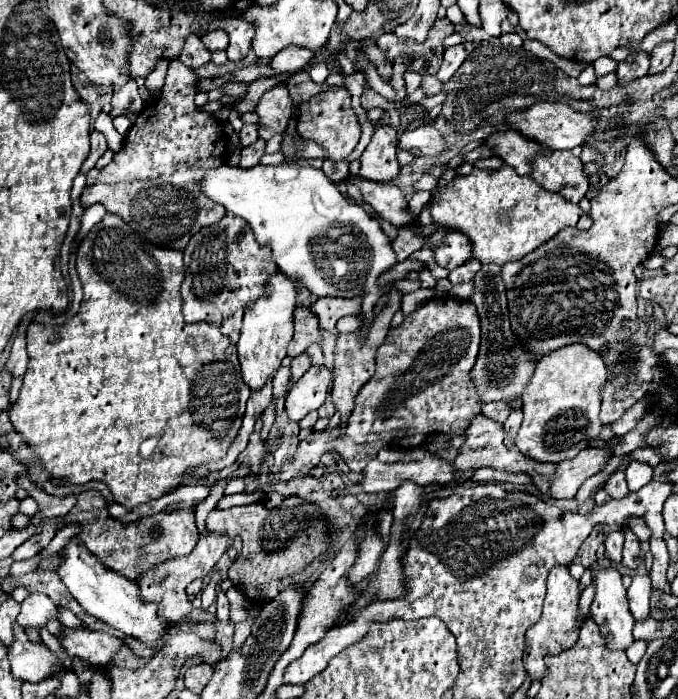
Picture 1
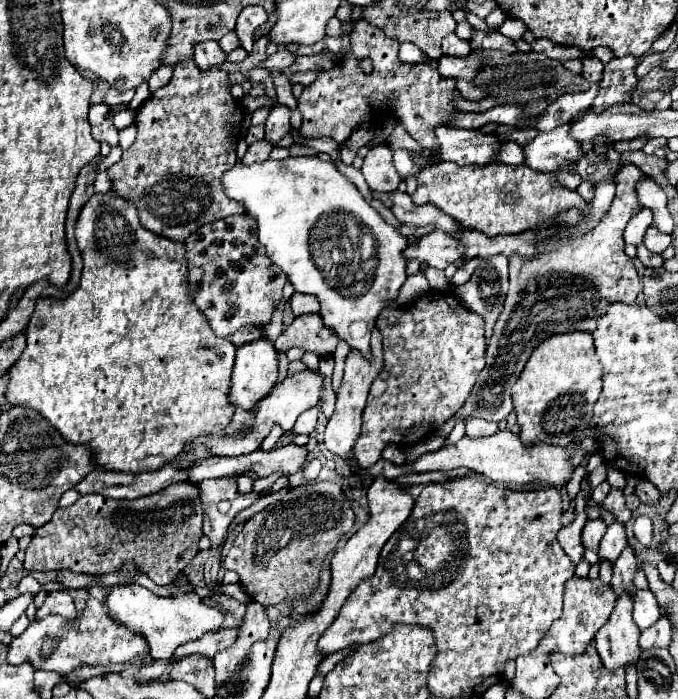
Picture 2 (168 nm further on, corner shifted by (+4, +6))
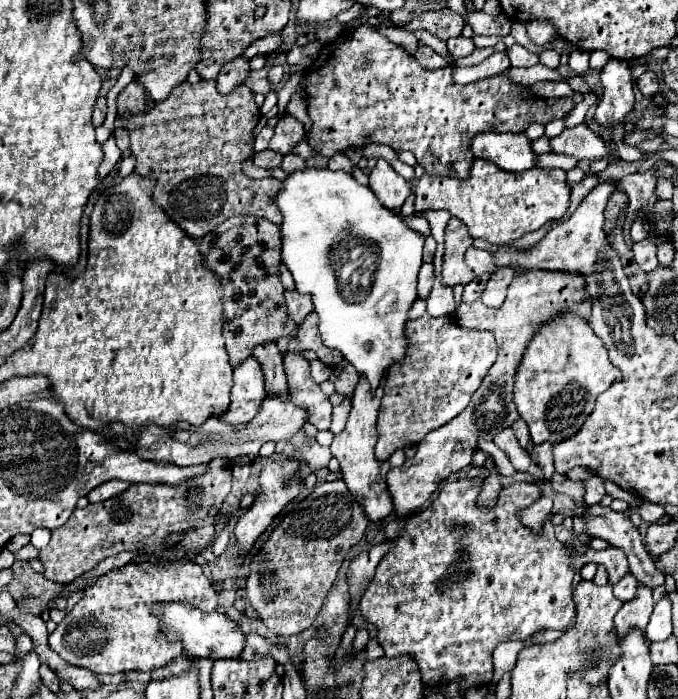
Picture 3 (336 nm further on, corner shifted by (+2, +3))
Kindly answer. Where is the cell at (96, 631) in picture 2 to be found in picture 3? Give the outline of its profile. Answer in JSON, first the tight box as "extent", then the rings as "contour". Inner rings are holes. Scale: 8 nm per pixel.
{"extent":[49,558,217,674],"contour":[[[189,558],[175,562],[131,562],[121,570],[109,572],[87,588],[87,594],[75,604],[75,608],[65,618],[77,618],[71,624],[59,624],[49,634],[49,646],[65,658],[69,664],[77,664],[95,674],[117,674],[117,672],[151,672],[153,668],[165,666],[175,656],[183,654],[181,640],[169,640],[161,632],[161,622],[151,614],[151,606],[159,602],[185,602],[203,612],[213,612],[217,608],[217,592],[213,590],[209,578],[203,574],[201,566]]]}

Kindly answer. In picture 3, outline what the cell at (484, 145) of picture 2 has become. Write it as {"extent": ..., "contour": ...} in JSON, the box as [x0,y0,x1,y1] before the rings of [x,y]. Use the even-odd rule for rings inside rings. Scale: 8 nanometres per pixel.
{"extent":[471,132,537,172],"contour":[[[483,132],[473,138],[471,150],[475,158],[495,162],[507,172],[525,172],[537,164],[537,154],[531,150],[531,140],[525,134]]]}

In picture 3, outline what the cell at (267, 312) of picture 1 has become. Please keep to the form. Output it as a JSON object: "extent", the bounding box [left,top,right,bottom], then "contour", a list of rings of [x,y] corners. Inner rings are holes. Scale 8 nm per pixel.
{"extent":[217,358,265,426],"contour":[[[247,358],[241,366],[233,370],[233,390],[231,390],[231,404],[229,410],[217,416],[219,420],[235,426],[249,422],[261,408],[265,398],[265,382],[263,370],[255,358]]]}

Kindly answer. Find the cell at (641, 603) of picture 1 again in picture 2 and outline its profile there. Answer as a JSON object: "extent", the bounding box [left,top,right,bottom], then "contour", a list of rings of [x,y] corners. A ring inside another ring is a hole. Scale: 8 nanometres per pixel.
{"extent":[633,589,659,629],"contour":[[[637,589],[633,597],[633,621],[639,629],[651,627],[659,619],[659,605],[649,589]]]}

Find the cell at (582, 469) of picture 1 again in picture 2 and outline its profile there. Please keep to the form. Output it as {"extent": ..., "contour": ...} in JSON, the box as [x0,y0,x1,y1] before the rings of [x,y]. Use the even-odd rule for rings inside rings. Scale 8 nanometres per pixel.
{"extent":[401,431,579,487],"contour":[[[499,431],[491,437],[483,439],[467,439],[463,437],[457,445],[447,445],[431,453],[419,455],[415,461],[405,461],[401,467],[403,469],[413,469],[417,473],[427,473],[427,471],[439,471],[449,475],[453,469],[467,467],[477,473],[483,473],[491,481],[505,481],[509,485],[527,485],[527,483],[545,483],[551,487],[563,487],[569,483],[575,467],[573,467],[573,453],[579,449],[579,445],[571,443],[571,447],[555,447],[555,445],[545,445],[545,443],[535,443],[533,447],[525,447],[515,433],[505,433]]]}

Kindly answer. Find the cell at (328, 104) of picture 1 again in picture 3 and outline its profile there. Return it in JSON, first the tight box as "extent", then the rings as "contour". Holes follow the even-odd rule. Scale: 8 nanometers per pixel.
{"extent":[305,24,575,180],"contour":[[[363,24],[357,30],[343,32],[335,42],[325,44],[321,54],[331,54],[331,70],[325,70],[325,76],[309,74],[305,78],[305,98],[307,112],[313,122],[313,130],[307,138],[309,146],[325,158],[331,158],[337,152],[347,148],[363,148],[367,144],[378,143],[391,146],[393,150],[409,150],[415,154],[417,162],[425,168],[425,172],[433,176],[451,176],[459,180],[469,178],[469,168],[475,160],[473,152],[469,152],[469,140],[477,132],[525,132],[525,128],[533,122],[547,124],[555,118],[565,118],[575,102],[571,98],[559,98],[555,102],[547,102],[529,92],[529,88],[511,82],[507,72],[479,80],[473,84],[457,84],[453,80],[453,68],[445,66],[439,70],[423,68],[415,56],[407,54],[401,46],[389,42],[381,32],[373,26]]]}

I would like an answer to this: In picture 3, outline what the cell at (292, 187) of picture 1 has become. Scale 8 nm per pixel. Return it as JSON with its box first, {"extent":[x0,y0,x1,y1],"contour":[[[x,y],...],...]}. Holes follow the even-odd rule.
{"extent":[275,168,423,392],"contour":[[[307,168],[283,180],[283,192],[275,198],[283,212],[281,256],[293,274],[295,288],[311,294],[319,316],[319,332],[327,348],[339,350],[347,362],[363,374],[373,392],[393,364],[401,364],[409,346],[405,336],[407,312],[417,300],[417,274],[423,264],[423,234],[411,230],[393,210],[385,208],[369,186],[361,186],[351,174],[329,168]]]}

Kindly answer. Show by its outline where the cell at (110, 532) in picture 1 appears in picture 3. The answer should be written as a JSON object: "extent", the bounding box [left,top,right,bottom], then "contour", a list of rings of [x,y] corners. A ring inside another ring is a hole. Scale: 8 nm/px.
{"extent":[39,458,231,584],"contour":[[[213,458],[205,476],[183,480],[177,486],[131,484],[115,498],[75,510],[65,526],[51,532],[51,542],[41,550],[39,560],[45,566],[45,578],[69,584],[101,560],[125,550],[145,548],[149,554],[161,556],[165,554],[163,540],[173,532],[185,532],[179,548],[187,552],[207,548],[215,534],[215,514],[231,490],[231,468],[225,468],[225,464],[229,464],[227,458]]]}

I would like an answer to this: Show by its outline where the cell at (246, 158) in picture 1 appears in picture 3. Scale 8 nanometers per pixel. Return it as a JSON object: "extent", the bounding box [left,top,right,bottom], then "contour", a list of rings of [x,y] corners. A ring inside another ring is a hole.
{"extent":[253,150,283,170],"contour":[[[263,150],[263,152],[253,156],[253,164],[259,166],[259,168],[267,168],[267,170],[279,168],[281,160],[283,160],[283,156],[277,154],[277,152],[271,152],[271,150]]]}

